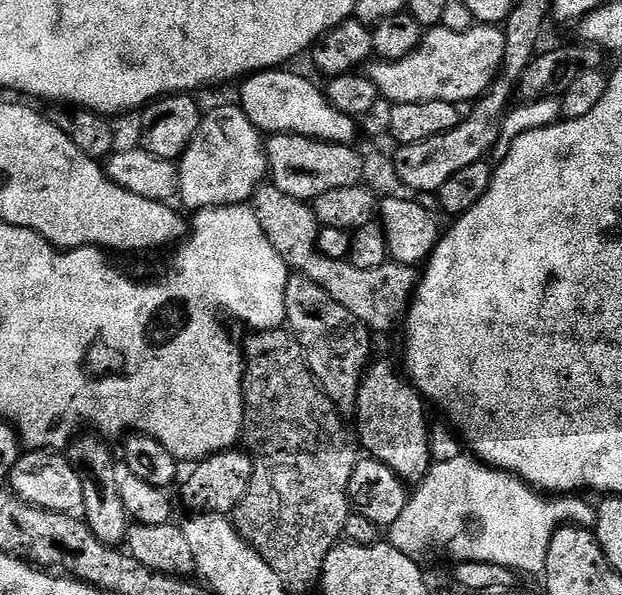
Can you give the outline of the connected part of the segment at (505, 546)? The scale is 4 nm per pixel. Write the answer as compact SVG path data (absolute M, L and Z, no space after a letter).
M463 453L459 457L455 457L455 461L443 461L442 463L433 463L430 466L429 471L426 475L423 476L420 483L416 484L412 488L409 500L407 501L407 505L403 509L403 513L399 513L399 521L395 521L390 525L387 529L387 541L392 547L395 549L399 549L404 555L412 555L414 557L420 556L420 551L424 549L424 547L438 547L441 551L446 551L449 555L454 555L454 560L457 561L464 561L467 563L490 563L491 565L499 565L500 567L506 567L507 569L511 569L514 573L522 573L521 571L526 571L527 574L533 575L536 573L544 572L545 569L545 562L547 561L547 549L551 545L551 537L554 535L557 530L562 527L563 525L572 525L574 527L583 527L586 529L593 529L596 528L597 525L597 507L594 504L589 504L587 500L588 498L585 497L550 497L548 494L542 493L537 490L536 487L531 487L529 484L525 483L519 476L511 474L509 471L501 471L498 467L491 467L488 463L482 463L480 459L474 457L472 454Z

